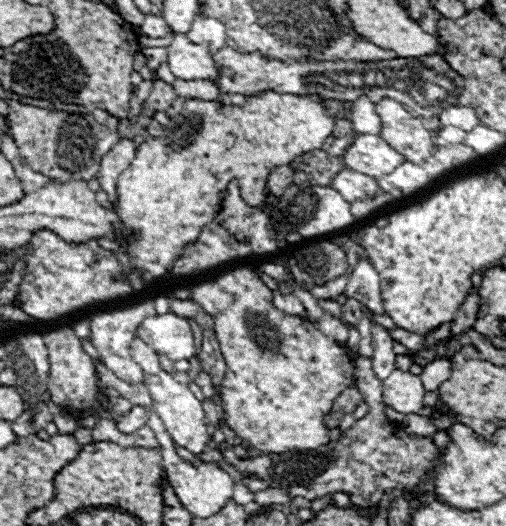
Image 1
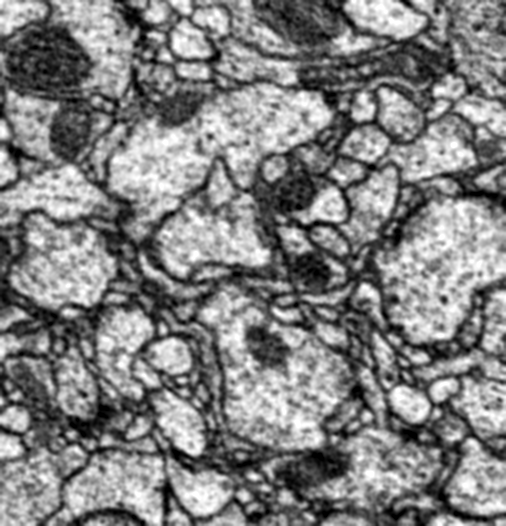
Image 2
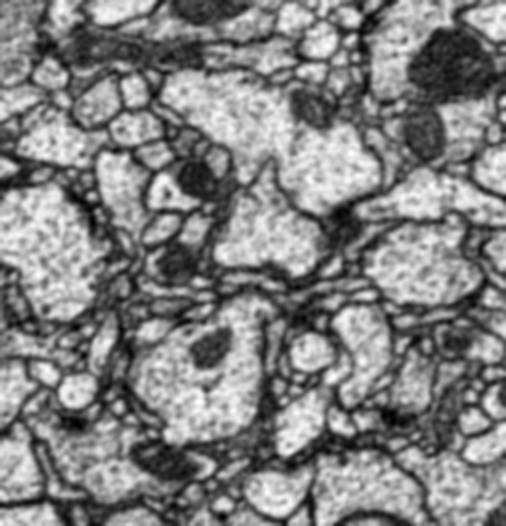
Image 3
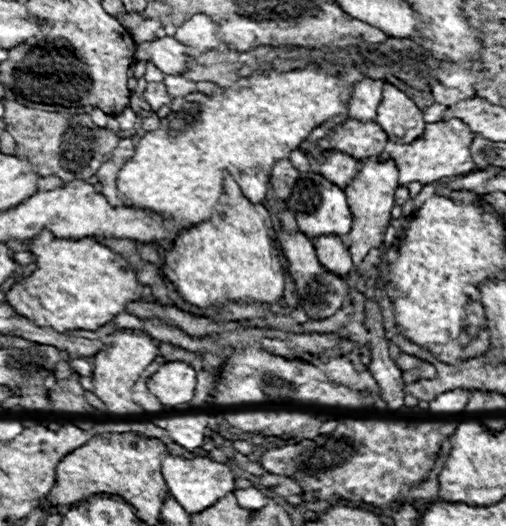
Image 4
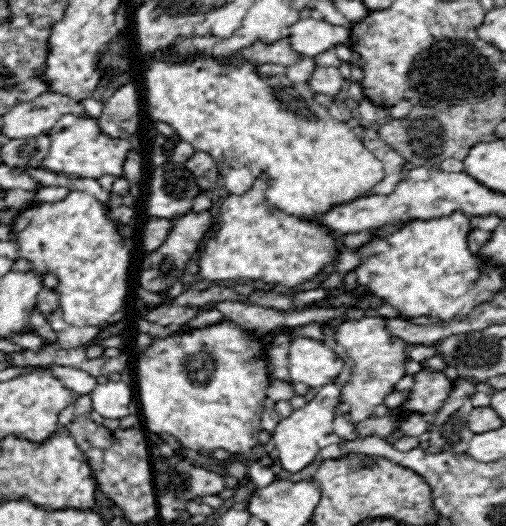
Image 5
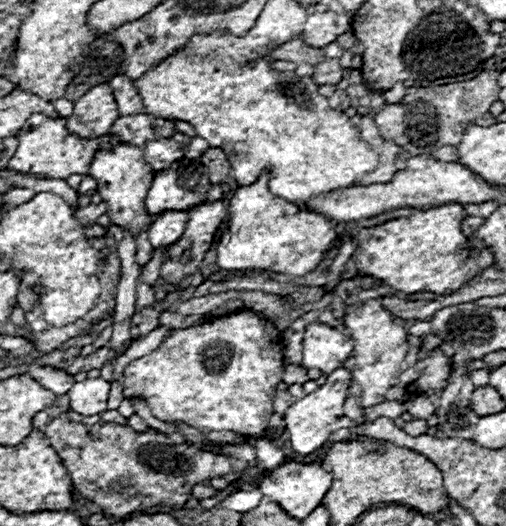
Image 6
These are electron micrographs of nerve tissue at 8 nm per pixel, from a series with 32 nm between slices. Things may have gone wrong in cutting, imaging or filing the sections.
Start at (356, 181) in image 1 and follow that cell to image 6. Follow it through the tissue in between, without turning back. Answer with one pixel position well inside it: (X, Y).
(161, 153)

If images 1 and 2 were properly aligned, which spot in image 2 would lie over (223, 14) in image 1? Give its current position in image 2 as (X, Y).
(226, 2)

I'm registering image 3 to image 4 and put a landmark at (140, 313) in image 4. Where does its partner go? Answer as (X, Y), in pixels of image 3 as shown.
(352, 287)

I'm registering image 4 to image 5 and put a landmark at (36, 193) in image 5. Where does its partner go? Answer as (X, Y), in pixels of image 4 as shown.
(479, 196)

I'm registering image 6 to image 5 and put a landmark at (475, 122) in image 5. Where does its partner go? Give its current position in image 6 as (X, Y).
(468, 103)

